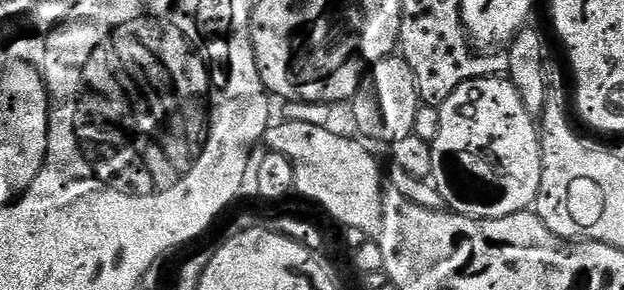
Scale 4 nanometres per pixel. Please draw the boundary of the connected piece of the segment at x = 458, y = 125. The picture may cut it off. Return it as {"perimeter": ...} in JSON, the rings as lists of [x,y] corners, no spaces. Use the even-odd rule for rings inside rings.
{"perimeter":[[[509,76],[460,83],[439,111],[439,134],[431,144],[432,183],[453,212],[481,221],[527,212],[540,191],[542,139]]]}

